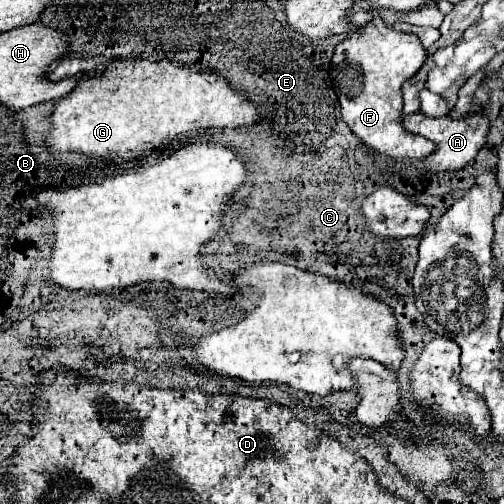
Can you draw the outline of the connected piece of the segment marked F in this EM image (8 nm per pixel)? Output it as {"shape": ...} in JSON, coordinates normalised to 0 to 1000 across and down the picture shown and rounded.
{"shape":[[[738,36],[714,63],[675,83],[655,127],[655,159],[679,210],[679,238],[738,298],[782,317],[825,317],[861,302],[853,278],[810,266],[798,254],[798,187],[794,171],[833,139],[845,119],[829,71],[786,63],[754,36]]]}

